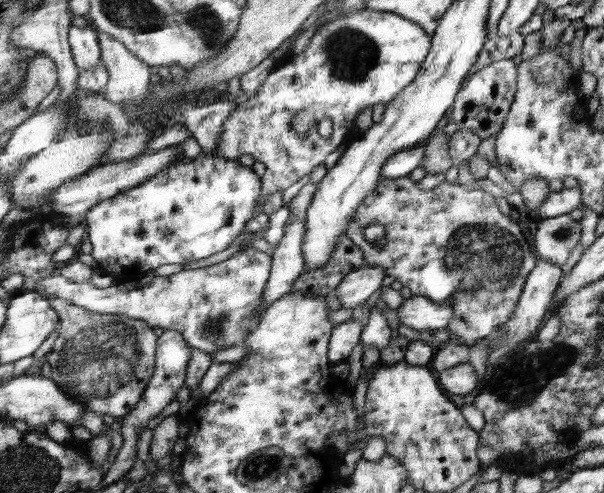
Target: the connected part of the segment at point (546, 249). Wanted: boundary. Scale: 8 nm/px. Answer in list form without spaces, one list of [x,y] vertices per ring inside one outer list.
[[[570,215],[538,220],[534,246],[541,260],[562,266],[580,242],[580,221]]]

